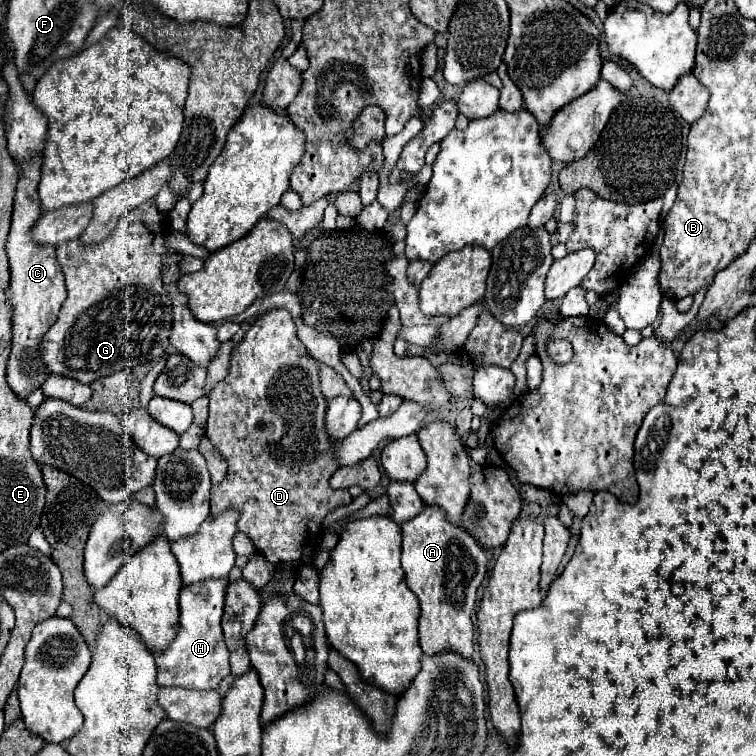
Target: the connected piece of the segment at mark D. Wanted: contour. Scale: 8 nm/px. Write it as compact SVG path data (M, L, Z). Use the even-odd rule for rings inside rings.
M271 310L265 312L263 316L259 316L251 328L247 330L247 334L243 336L243 340L233 348L231 352L231 362L229 362L229 372L227 376L211 390L209 394L209 420L207 420L207 438L211 440L211 444L221 452L221 456L227 460L229 468L227 468L227 476L221 484L211 488L211 516L219 516L225 510L235 510L239 512L239 520L237 520L237 528L241 532L245 532L255 550L263 554L263 558L267 558L271 564L281 564L281 562L293 562L295 568L299 566L307 566L313 562L313 554L317 548L317 542L321 538L321 530L323 530L323 518L337 506L341 504L349 504L353 498L347 490L333 490L329 486L329 478L335 472L335 468L331 468L331 464L327 464L327 448L331 448L331 444L335 444L333 440L327 440L325 434L325 410L327 410L327 402L323 400L323 394L319 390L319 372L317 372L317 362L307 354L307 350L303 348L301 340L295 334L295 324L291 320L291 314L287 310ZM285 432L289 434L289 448L283 444L283 436Z

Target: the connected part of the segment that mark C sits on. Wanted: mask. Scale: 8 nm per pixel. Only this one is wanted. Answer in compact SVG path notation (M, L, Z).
M39 158L21 166L21 178L17 184L15 208L13 208L13 224L7 242L11 280L9 286L5 288L5 300L11 306L11 334L13 334L11 354L7 360L7 382L21 400L27 400L27 396L33 390L41 388L49 376L47 366L43 364L43 356L39 352L43 346L43 336L47 334L51 324L55 324L59 308L65 302L65 278L59 268L55 248L39 248L39 244L35 244L29 238L31 224L35 224L35 220L41 216L39 196L37 196L37 184L41 174L39 168L41 168Z

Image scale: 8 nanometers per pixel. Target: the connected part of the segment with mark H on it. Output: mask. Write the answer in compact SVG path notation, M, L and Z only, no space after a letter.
M207 580L207 584L195 584L195 588L183 588L179 596L179 630L171 644L157 652L157 684L159 686L179 686L189 690L217 690L219 682L229 674L229 652L223 642L221 632L221 614L223 614L223 596L227 580Z

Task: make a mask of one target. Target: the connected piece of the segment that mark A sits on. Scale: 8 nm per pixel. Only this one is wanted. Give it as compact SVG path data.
M425 504L423 510L401 524L403 530L403 554L401 566L407 576L407 586L417 594L421 604L419 614L419 646L423 654L437 654L443 650L461 652L461 656L471 658L473 654L473 620L471 614L477 606L477 592L487 576L487 556L479 544L467 536L467 532L447 520L447 514L439 506Z

